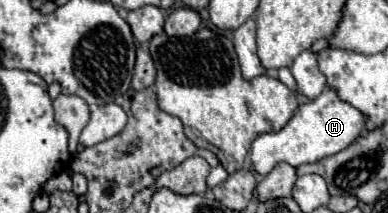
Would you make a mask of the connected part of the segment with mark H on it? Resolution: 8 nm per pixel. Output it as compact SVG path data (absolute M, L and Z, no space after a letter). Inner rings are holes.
M325 88L319 98L309 100L299 106L299 110L293 114L293 118L279 130L279 132L265 132L259 134L251 144L251 162L253 168L267 176L279 162L287 162L293 168L309 162L319 162L325 156L337 154L345 150L351 142L357 140L365 130L365 116L353 108L351 104L337 98L335 90Z

